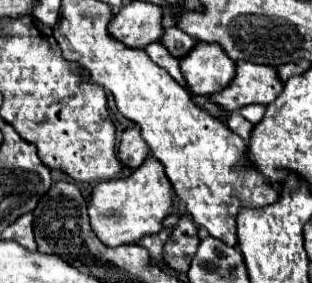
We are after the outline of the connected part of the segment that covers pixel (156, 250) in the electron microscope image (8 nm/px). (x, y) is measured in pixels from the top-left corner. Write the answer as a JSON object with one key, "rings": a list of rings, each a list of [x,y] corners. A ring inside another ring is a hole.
{"rings":[[[164,228],[164,230],[158,232],[158,234],[152,234],[152,236],[144,236],[144,238],[140,238],[138,244],[140,244],[140,246],[146,246],[148,252],[150,252],[150,256],[152,256],[154,260],[162,262],[162,260],[164,260],[164,258],[162,258],[162,254],[164,254],[164,244],[168,242],[170,234],[172,234],[172,228]]]}

